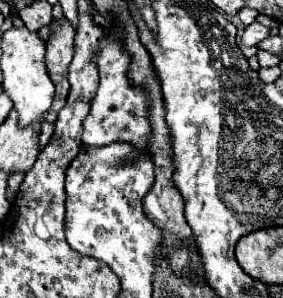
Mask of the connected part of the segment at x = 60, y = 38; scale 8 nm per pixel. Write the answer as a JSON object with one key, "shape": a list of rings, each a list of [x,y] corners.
{"shape":[[[62,20],[60,24],[54,22],[54,34],[46,42],[46,68],[48,74],[56,86],[54,104],[50,106],[50,112],[46,112],[44,120],[54,124],[60,108],[66,104],[66,96],[70,92],[68,84],[68,66],[72,62],[74,54],[74,30],[68,20]]]}

